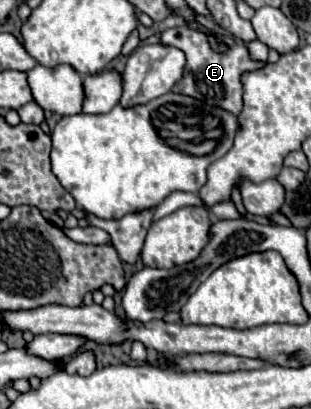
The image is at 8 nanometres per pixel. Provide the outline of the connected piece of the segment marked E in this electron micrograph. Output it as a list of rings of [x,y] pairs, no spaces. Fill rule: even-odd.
[[[178,26],[178,28],[168,28],[160,34],[160,44],[168,46],[172,44],[174,48],[182,50],[186,54],[186,68],[184,68],[184,76],[178,84],[174,84],[172,92],[178,94],[186,94],[192,96],[196,100],[202,100],[210,106],[218,106],[224,108],[228,112],[240,114],[244,108],[244,88],[242,88],[242,74],[246,72],[254,72],[266,66],[266,62],[258,62],[250,58],[250,52],[246,48],[246,44],[238,44],[234,42],[232,36],[222,36],[218,34],[218,42],[226,46],[224,52],[218,52],[210,46],[210,32],[198,32],[198,30],[190,30],[188,26]]]

